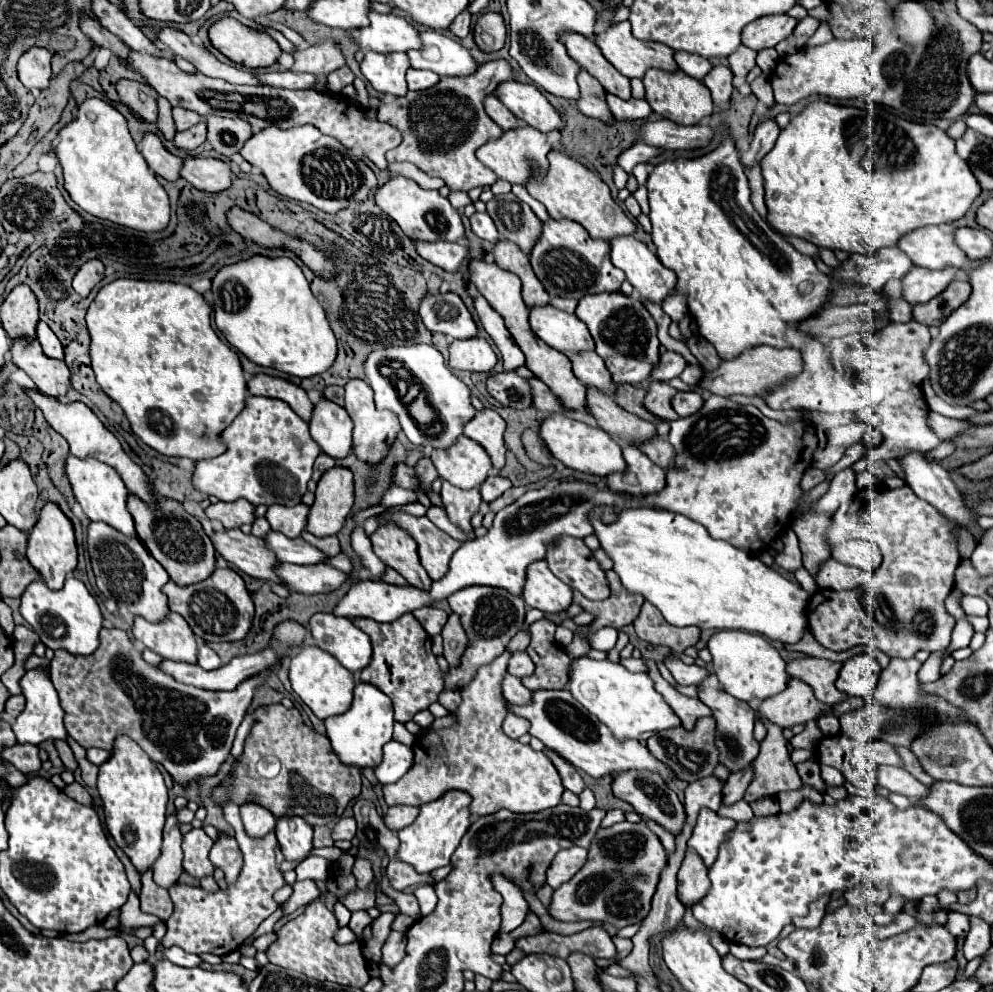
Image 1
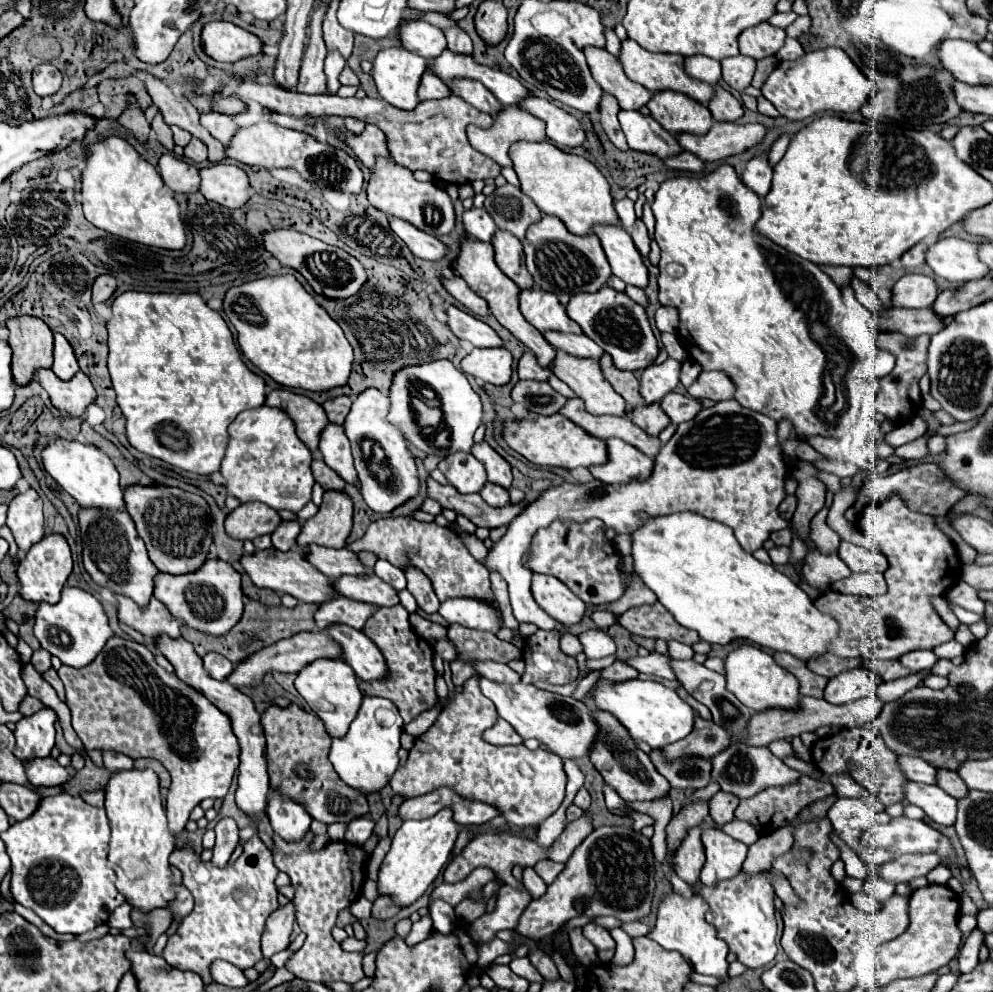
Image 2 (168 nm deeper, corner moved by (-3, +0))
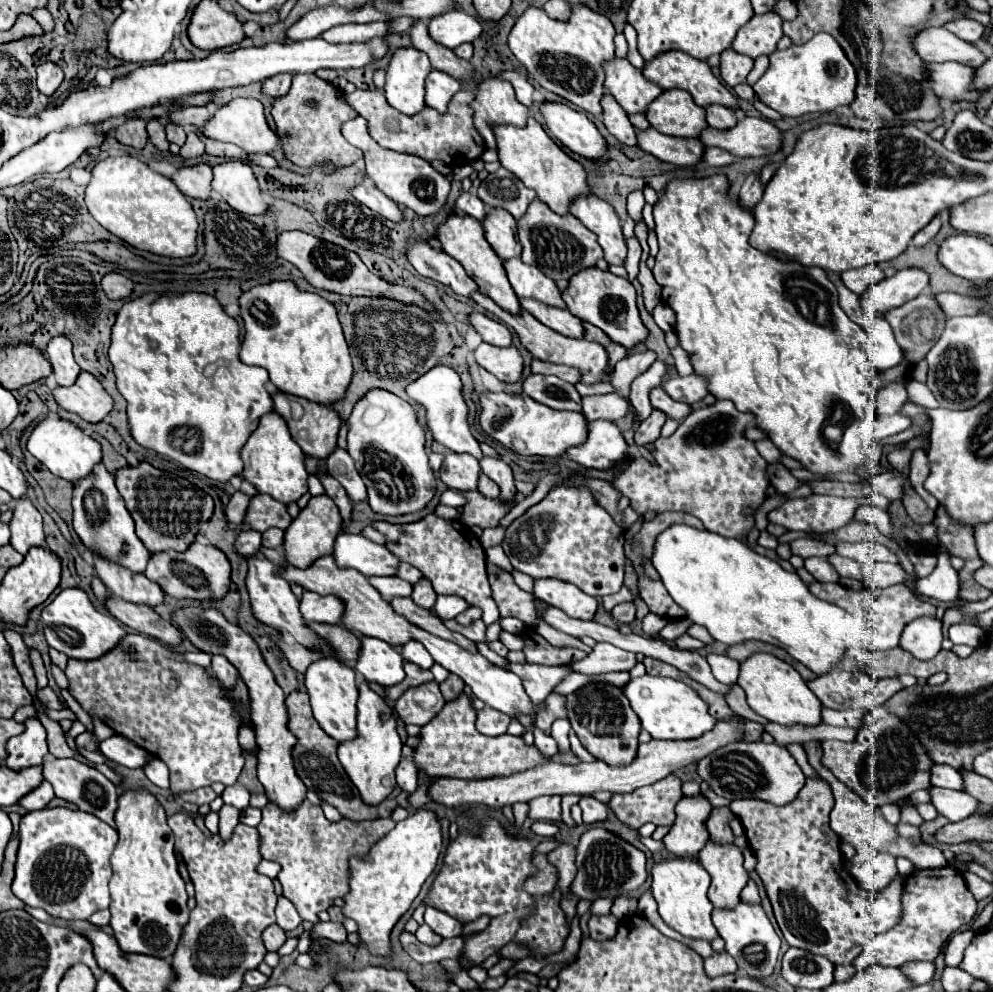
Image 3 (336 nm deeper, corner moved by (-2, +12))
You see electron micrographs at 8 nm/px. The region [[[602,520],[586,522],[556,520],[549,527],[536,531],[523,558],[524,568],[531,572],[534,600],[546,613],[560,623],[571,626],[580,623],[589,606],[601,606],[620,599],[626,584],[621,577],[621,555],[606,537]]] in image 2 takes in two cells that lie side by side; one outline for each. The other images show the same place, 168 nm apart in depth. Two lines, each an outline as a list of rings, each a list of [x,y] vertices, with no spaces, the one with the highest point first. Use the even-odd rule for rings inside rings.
[[[556,520],[549,527],[536,531],[523,558],[524,568],[532,574],[550,575],[559,579],[587,607],[601,606],[620,599],[626,584],[621,577],[621,555],[615,544],[606,537],[602,520],[586,522]]]
[[[533,574],[531,590],[536,603],[560,623],[571,626],[582,621],[587,605],[556,577]]]

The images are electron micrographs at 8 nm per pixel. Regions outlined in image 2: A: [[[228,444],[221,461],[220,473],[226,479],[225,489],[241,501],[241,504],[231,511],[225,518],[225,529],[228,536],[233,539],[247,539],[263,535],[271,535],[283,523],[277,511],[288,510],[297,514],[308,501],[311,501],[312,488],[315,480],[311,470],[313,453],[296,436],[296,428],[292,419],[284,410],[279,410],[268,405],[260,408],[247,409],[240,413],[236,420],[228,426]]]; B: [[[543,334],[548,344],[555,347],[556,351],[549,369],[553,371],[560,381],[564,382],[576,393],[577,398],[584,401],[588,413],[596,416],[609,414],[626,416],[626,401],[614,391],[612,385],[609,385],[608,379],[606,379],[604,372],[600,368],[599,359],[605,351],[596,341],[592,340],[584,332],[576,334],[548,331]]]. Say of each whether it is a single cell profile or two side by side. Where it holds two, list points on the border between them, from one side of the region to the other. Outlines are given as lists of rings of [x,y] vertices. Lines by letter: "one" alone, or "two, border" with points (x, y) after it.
A: two, border (241, 503), (249, 501), (264, 502), (276, 512)
B: two, border (555, 349), (559, 348), (576, 356), (598, 360)

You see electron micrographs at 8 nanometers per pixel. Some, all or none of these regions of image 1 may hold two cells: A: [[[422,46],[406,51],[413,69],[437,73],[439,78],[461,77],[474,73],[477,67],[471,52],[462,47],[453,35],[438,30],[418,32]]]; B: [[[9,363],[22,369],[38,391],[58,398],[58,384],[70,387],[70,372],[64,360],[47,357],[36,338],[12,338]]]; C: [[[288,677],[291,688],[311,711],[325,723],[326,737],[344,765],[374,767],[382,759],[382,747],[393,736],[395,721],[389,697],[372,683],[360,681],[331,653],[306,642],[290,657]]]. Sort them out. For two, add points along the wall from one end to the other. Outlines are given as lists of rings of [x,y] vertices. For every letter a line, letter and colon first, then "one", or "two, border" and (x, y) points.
A: one
B: one
C: two, border (356, 678), (350, 704), (339, 714), (327, 716), (323, 720)

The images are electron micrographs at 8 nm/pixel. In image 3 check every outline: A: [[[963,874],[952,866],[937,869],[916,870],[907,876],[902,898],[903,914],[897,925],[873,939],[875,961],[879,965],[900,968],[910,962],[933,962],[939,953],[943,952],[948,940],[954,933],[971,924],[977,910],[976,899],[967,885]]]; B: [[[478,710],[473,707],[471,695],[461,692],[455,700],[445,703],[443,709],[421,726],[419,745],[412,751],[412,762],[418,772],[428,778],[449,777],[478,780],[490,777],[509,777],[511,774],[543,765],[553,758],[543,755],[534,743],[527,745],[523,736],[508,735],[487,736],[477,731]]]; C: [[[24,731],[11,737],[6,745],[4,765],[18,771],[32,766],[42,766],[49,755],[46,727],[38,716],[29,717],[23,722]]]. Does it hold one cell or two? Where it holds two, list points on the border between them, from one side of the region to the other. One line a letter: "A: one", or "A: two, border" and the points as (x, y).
A: one
B: one
C: one

